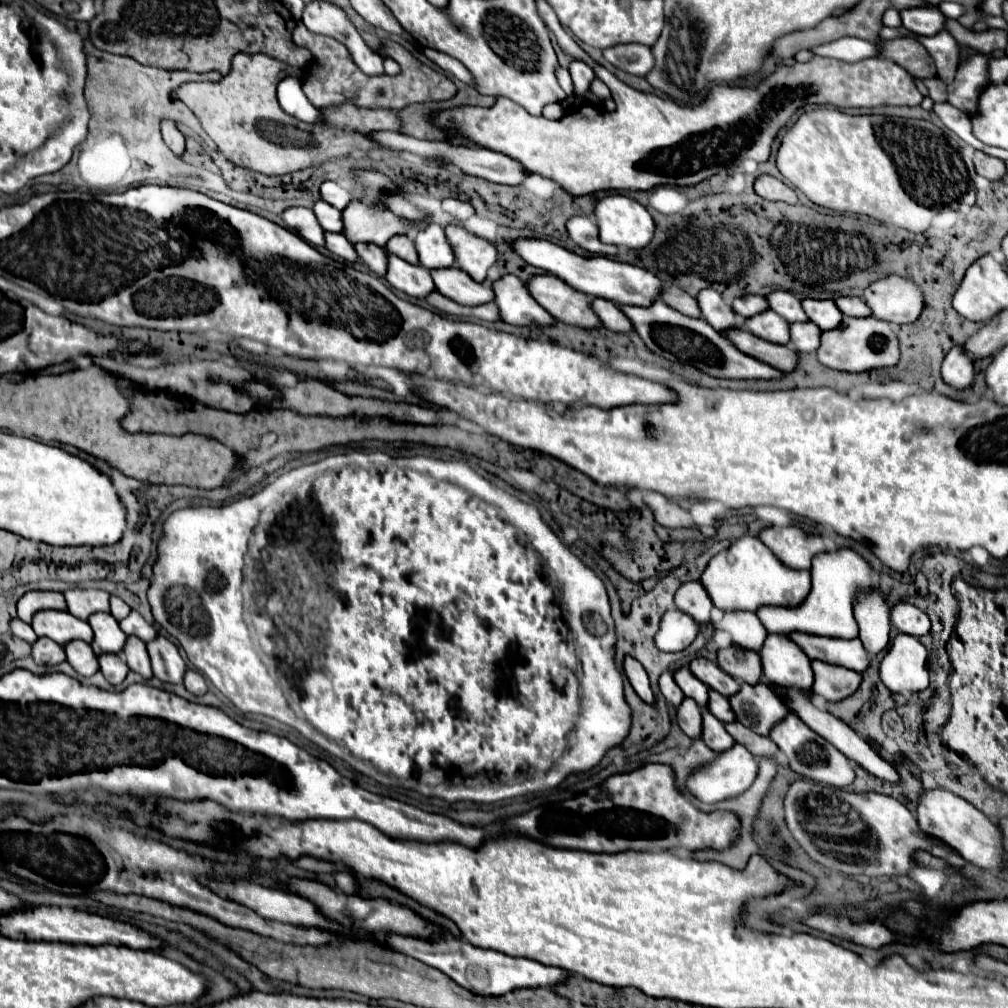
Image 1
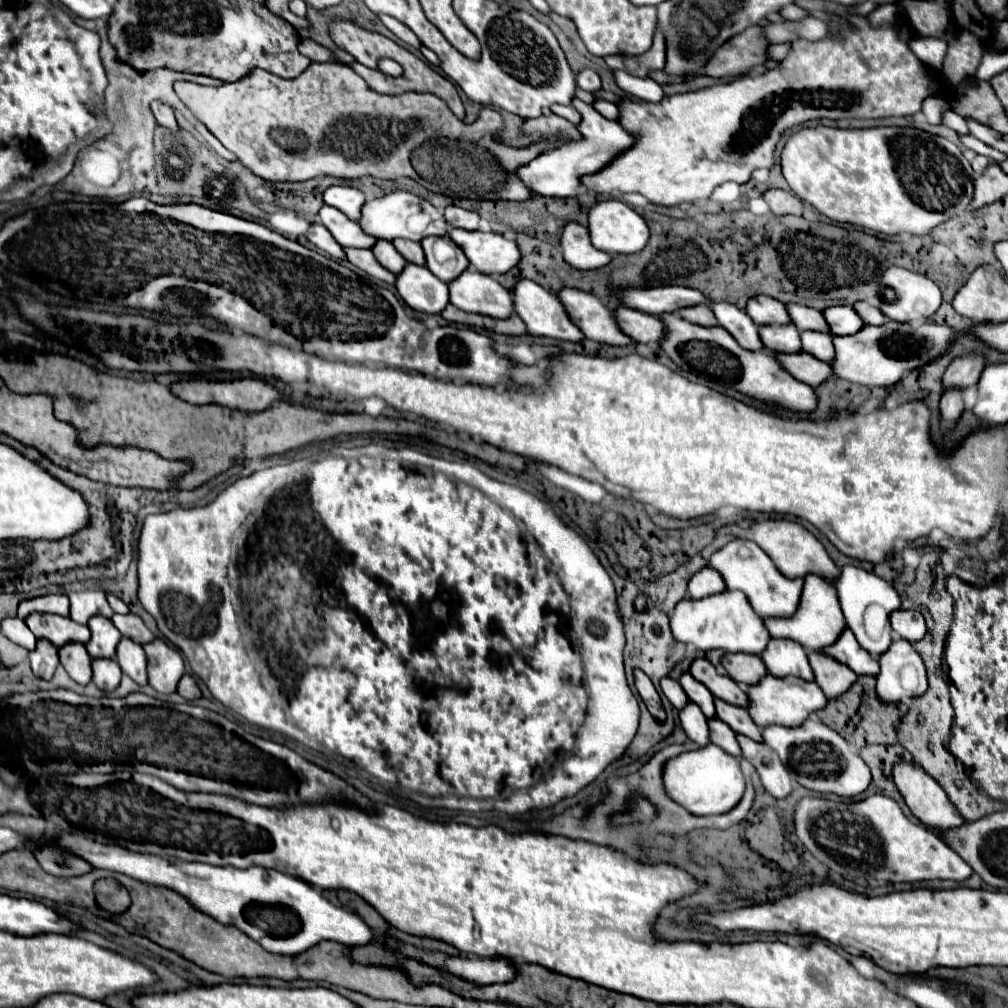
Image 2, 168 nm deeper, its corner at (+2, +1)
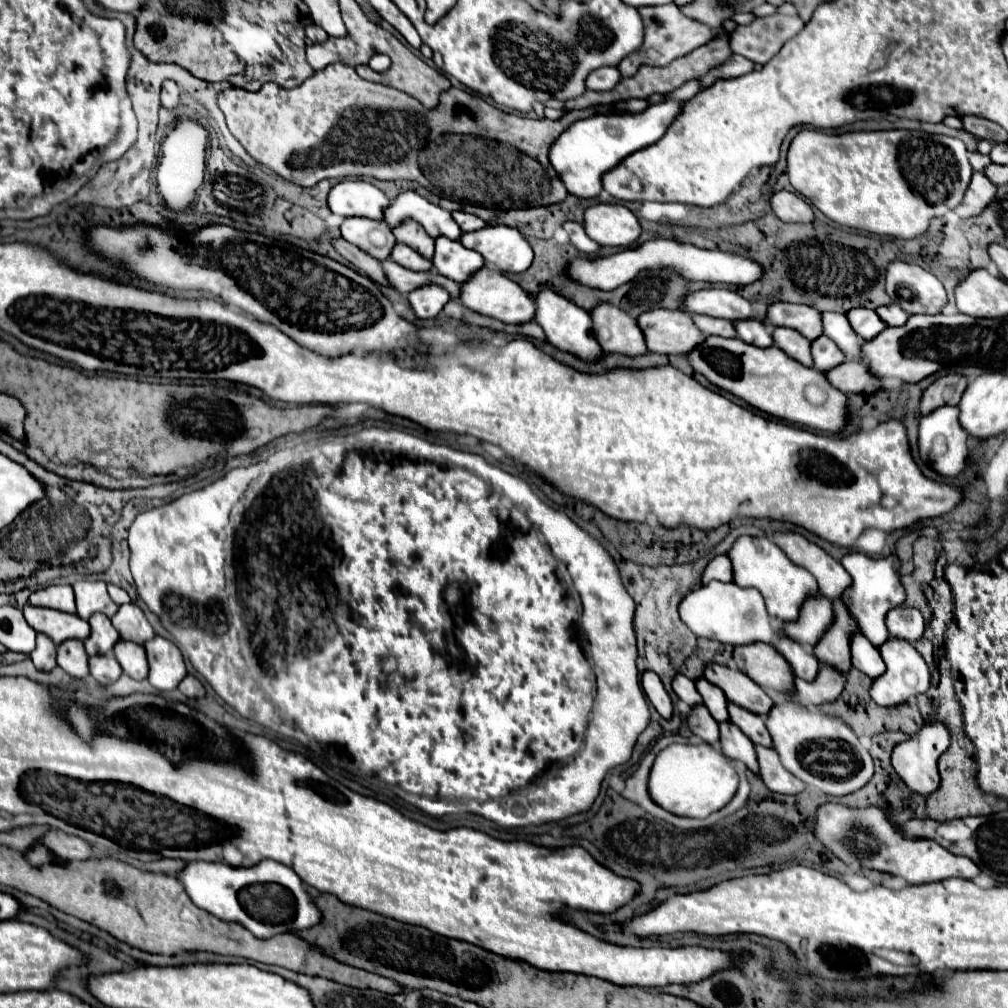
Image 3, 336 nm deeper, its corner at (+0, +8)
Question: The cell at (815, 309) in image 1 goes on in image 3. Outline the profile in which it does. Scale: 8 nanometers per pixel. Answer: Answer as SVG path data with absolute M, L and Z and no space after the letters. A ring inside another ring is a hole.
M851 309L847 313L847 319L855 333L861 335L863 339L875 339L875 335L879 335L879 331L887 327L887 323L883 323L879 315L871 309Z

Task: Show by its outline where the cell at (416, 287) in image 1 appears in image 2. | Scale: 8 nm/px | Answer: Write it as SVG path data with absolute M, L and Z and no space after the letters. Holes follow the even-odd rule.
M407 264L405 270L395 276L395 288L405 304L417 312L437 314L449 302L449 290L445 282L429 274L425 266Z

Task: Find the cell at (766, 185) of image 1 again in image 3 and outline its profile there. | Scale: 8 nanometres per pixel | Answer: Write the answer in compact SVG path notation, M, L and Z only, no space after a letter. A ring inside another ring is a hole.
M779 191L771 197L771 209L783 223L811 223L813 211L805 199L795 193Z

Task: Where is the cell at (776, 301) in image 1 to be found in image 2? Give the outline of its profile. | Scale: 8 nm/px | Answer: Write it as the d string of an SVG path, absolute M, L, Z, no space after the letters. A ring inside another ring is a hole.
M785 304L787 310L789 310L789 318L791 322L799 328L799 332L803 330L821 330L821 332L829 332L827 328L827 322L823 320L823 314L815 308L809 308L809 306L801 306L801 304Z

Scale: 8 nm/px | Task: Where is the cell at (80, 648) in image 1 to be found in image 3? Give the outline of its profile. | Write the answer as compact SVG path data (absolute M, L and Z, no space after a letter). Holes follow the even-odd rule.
M67 639L57 647L57 665L65 669L73 677L85 677L89 675L87 665L87 653L79 639Z

